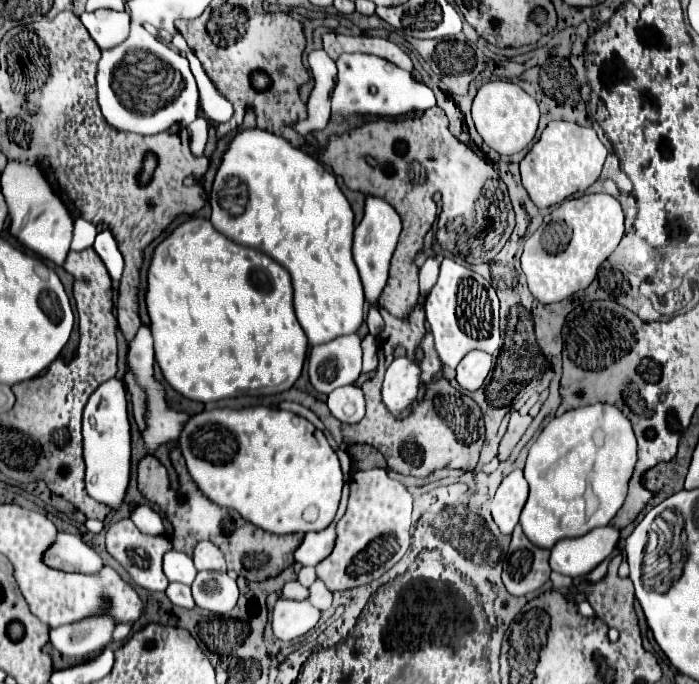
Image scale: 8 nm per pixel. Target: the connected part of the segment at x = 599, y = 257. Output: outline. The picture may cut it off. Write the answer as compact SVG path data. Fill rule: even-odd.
M591 194L583 198L569 198L551 214L545 216L543 226L525 242L521 268L527 276L531 294L541 304L555 304L579 290L585 290L597 276L599 266L619 246L623 238L625 214L621 204L609 194Z

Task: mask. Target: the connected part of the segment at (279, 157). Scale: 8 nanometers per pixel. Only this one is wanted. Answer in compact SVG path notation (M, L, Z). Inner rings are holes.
M259 128L245 130L245 132L241 132L241 134L237 134L237 136L233 138L233 142L229 144L229 150L227 150L225 156L223 156L223 162L221 162L221 166L219 166L219 172L217 172L217 180L215 180L215 184L213 184L213 192L211 192L211 202L209 202L209 204L211 204L211 210L213 210L211 222L215 224L217 230L221 230L227 238L231 238L231 240L237 242L237 244L251 246L251 248L257 248L257 250L265 252L265 254L271 256L275 262L279 262L281 266L287 268L287 272L291 274L291 280L293 280L293 290L295 290L295 300L293 300L293 304L295 304L295 314L297 314L297 320L299 320L303 332L305 332L307 338L309 338L309 346L325 344L325 342L331 342L331 340L335 340L335 338L339 338L339 336L357 332L357 328L361 326L361 322L363 322L363 318L365 318L365 306L363 306L363 304L365 304L365 298L363 298L363 286L361 286L359 272L357 272L357 266L355 266L353 256L351 256L353 230L355 230L353 218L355 218L355 216L353 216L353 210L351 210L347 198L344 196L343 192L341 192L341 188L337 186L335 176L333 176L331 172L327 172L315 158L311 158L309 154L305 154L305 152L299 150L299 148L293 148L293 146L291 146L287 140L283 140L281 136L275 136L275 134L265 132L265 130L259 130ZM241 180L247 182L247 186L249 186L249 202L247 202L247 188L241 186L241 184L243 184ZM225 182L227 182L227 196L225 196L225 198L227 198L227 204L225 204L225 206L233 206L231 212L243 210L243 206L245 206L245 202L247 202L247 210L245 210L241 216L231 216L229 212L215 212L215 190L219 190Z

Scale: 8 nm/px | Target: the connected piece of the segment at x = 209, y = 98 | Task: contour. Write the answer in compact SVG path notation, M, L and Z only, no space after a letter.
M189 52L187 58L189 58L189 64L191 64L191 72L193 72L193 76L195 76L195 80L197 80L197 86L199 86L201 110L203 110L203 114L205 114L209 120L217 122L217 124L229 122L231 116L233 116L233 106L231 106L231 104L217 92L217 88L209 82L209 78L207 78L201 62L195 58L195 54Z

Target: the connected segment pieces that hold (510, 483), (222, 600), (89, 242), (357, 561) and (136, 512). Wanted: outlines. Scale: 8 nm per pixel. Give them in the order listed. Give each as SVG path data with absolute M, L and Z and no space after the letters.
M513 470L507 478L503 478L495 500L493 500L493 520L503 534L511 534L519 522L519 514L527 500L527 480L523 478L523 470Z
M199 572L193 582L195 604L215 614L227 614L235 608L239 588L225 572Z
M77 218L75 220L75 234L73 234L73 244L71 248L73 250L83 250L83 248L89 248L93 246L93 240L97 236L97 230L91 222L83 220L83 218Z
M383 468L361 470L351 476L351 496L345 516L337 524L337 542L333 552L317 564L321 578L331 592L369 584L399 562L411 544L411 494L389 478Z
M139 504L131 510L131 520L133 524L141 530L142 533L148 535L164 535L165 526L163 526L163 518L149 506Z

